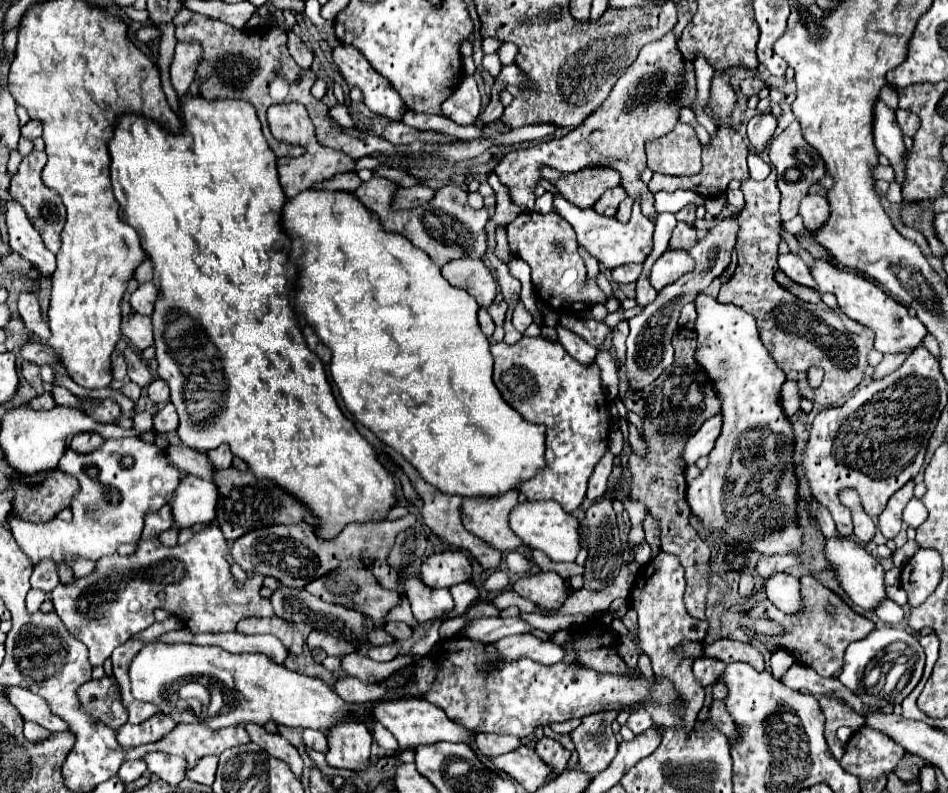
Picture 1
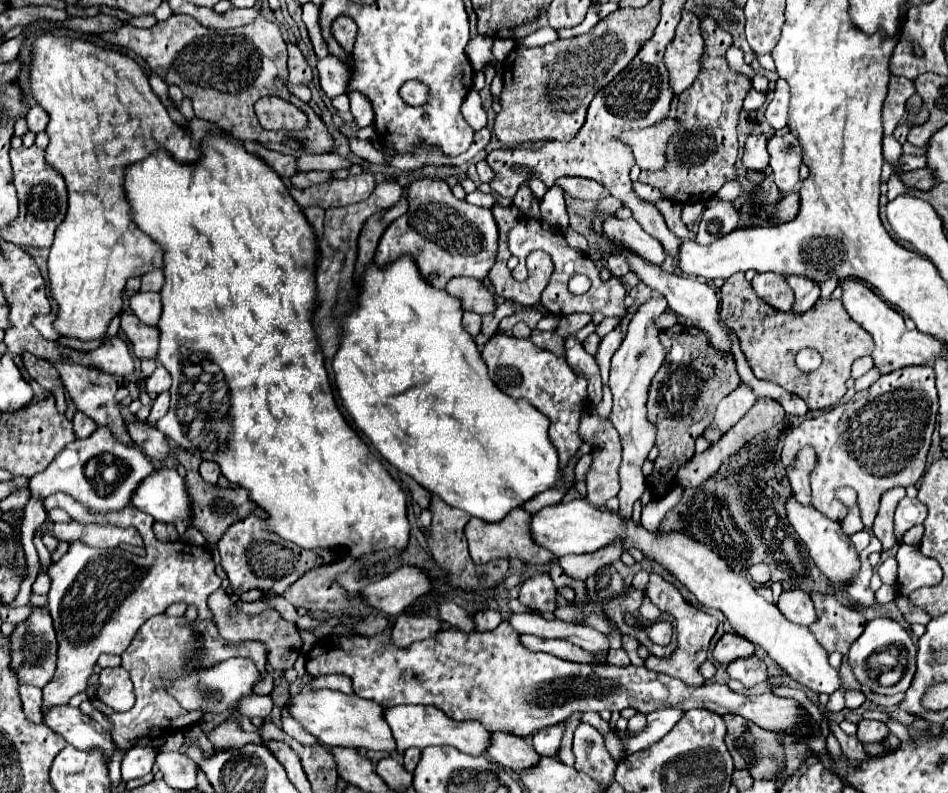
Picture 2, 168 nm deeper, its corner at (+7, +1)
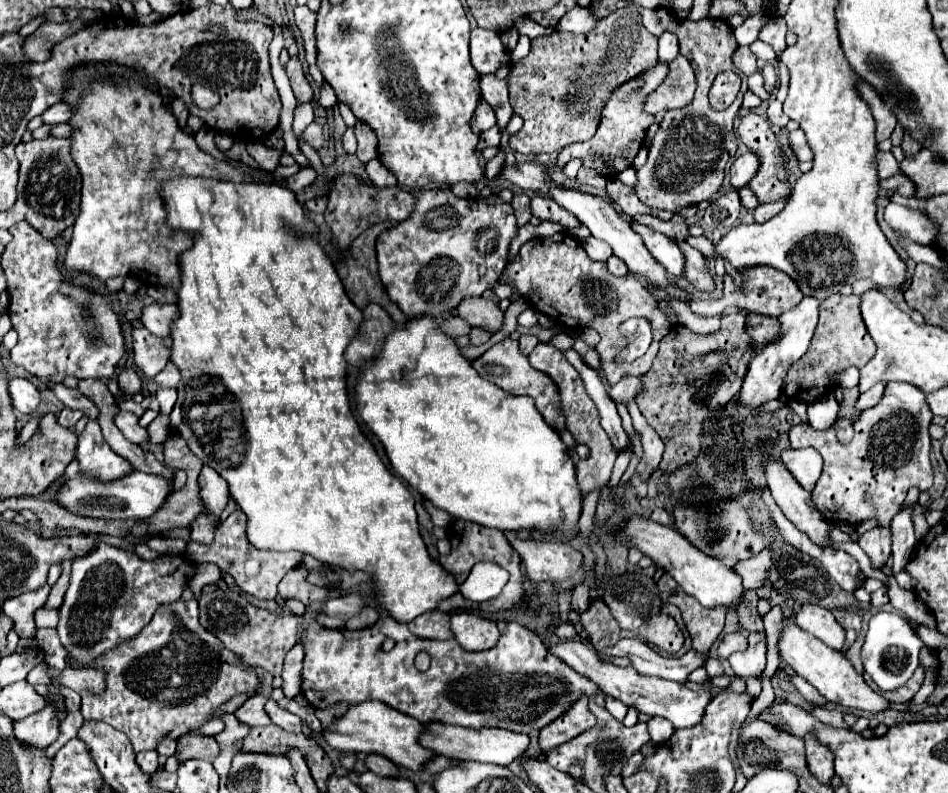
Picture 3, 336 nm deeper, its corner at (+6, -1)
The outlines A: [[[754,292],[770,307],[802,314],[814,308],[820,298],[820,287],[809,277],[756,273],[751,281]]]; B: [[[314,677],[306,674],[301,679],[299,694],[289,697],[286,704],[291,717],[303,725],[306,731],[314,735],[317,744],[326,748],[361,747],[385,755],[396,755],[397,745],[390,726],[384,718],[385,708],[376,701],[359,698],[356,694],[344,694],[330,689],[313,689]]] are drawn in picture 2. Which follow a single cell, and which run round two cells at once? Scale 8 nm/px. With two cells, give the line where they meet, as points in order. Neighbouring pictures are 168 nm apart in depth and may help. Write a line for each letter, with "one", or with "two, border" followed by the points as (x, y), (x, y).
A: two, border (785, 276), (793, 295), (791, 309)
B: one

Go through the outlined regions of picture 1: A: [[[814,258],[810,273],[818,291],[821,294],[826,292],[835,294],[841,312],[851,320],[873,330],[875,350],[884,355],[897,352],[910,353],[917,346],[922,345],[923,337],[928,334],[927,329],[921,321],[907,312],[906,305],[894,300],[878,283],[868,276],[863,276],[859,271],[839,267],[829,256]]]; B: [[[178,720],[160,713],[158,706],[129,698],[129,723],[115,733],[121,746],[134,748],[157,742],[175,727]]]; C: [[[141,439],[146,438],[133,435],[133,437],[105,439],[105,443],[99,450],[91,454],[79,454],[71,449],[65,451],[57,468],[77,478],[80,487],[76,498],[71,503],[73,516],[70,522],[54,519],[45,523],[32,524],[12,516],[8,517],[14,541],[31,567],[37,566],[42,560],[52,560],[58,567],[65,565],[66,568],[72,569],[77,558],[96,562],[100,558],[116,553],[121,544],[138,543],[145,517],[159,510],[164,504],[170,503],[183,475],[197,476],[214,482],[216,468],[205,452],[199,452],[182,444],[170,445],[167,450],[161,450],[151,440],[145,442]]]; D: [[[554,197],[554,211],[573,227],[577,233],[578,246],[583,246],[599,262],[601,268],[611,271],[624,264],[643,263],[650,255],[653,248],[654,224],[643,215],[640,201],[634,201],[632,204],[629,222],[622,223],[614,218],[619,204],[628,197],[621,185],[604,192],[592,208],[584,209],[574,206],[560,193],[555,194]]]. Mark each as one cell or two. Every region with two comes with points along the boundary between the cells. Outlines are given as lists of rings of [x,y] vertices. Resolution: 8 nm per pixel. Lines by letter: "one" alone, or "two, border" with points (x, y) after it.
A: one
B: two, border (159, 713), (153, 713), (138, 723), (129, 723)
C: two, border (167, 450), (169, 460), (183, 474)
D: two, border (592, 206), (599, 213), (613, 217)

